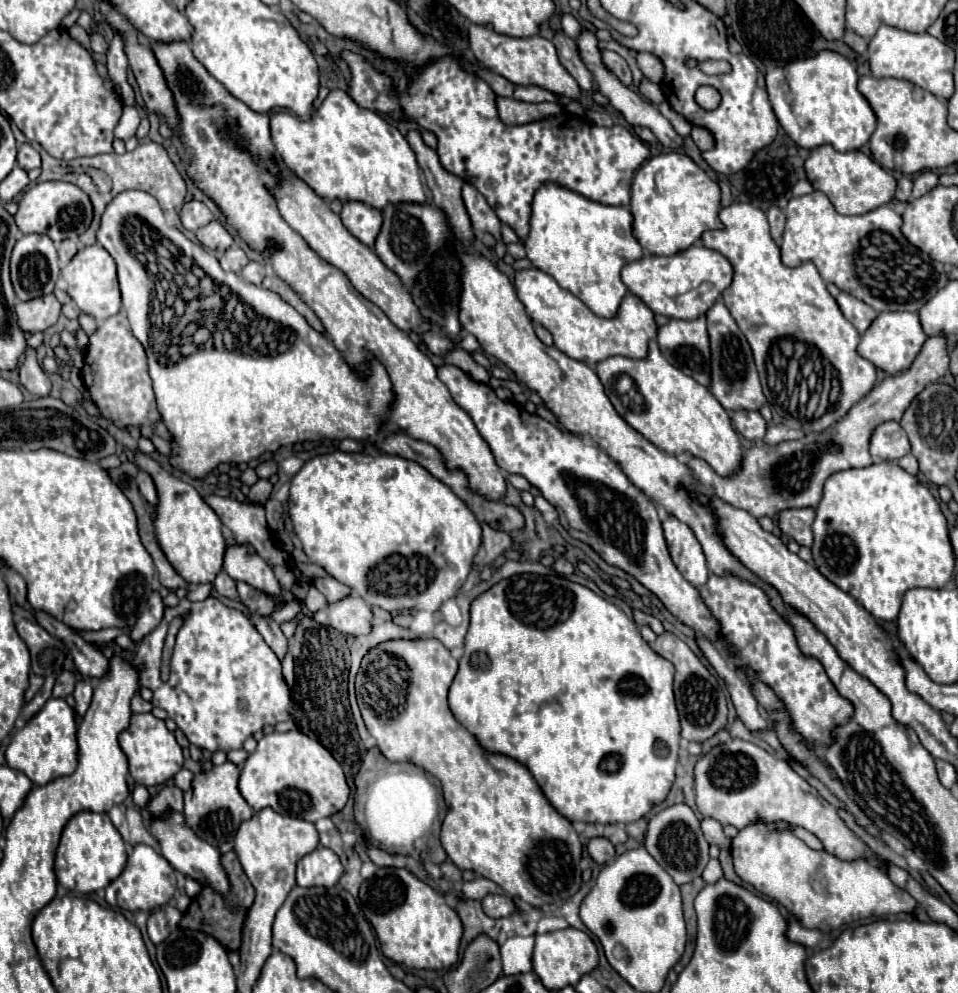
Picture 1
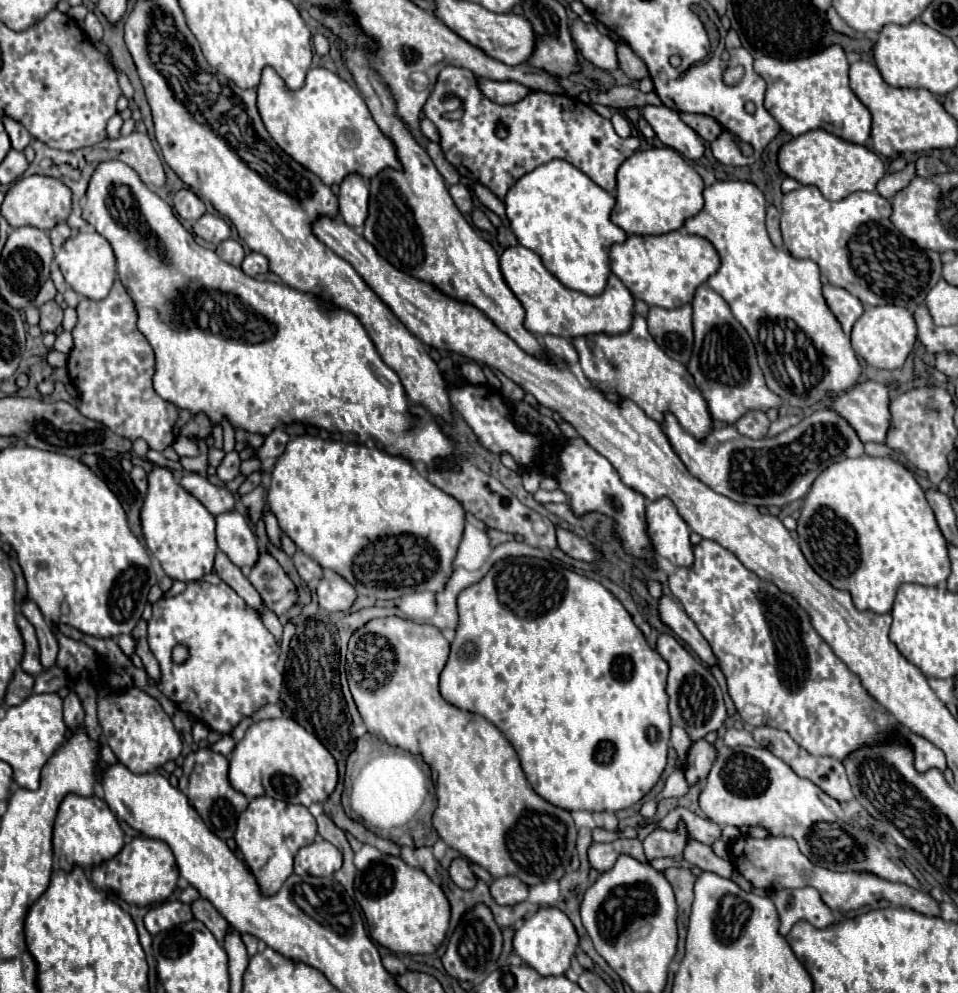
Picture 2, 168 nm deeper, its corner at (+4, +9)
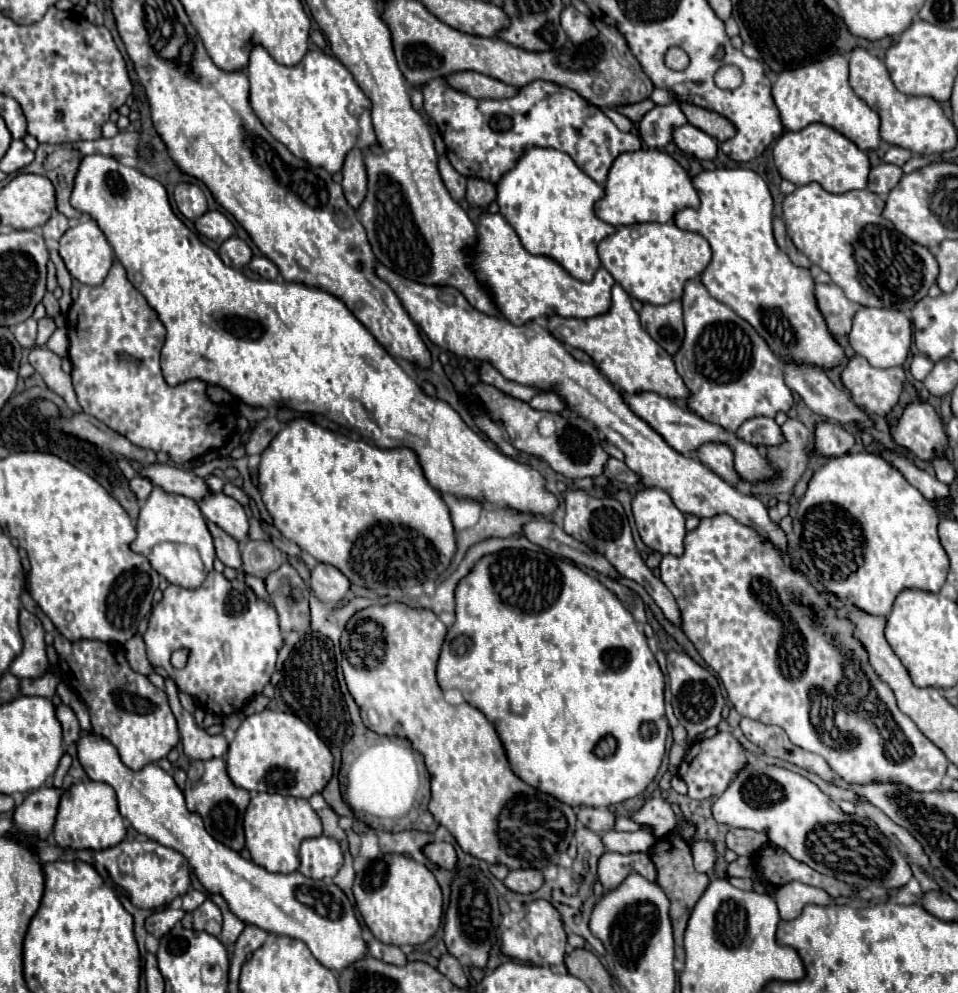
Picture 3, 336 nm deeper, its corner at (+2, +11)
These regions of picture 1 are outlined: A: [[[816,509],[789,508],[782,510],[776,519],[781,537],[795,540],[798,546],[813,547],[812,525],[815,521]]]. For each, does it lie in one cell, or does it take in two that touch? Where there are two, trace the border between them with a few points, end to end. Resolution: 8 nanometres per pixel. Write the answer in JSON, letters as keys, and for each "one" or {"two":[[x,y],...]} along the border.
{"A":"one"}

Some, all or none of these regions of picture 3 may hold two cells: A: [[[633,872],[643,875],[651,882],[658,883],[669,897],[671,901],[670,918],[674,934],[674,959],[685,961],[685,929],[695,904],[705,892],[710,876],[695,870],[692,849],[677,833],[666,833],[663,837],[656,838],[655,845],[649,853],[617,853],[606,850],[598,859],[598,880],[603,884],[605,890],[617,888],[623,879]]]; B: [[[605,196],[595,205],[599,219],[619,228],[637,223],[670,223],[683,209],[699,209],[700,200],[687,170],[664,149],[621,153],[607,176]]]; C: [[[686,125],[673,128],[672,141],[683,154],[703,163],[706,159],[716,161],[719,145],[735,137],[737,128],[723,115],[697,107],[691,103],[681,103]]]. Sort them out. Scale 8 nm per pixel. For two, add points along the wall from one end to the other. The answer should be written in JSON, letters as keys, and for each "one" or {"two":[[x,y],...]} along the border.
{"A":{"two":[[649,853],[648,855],[655,867],[656,881]]},"B":"one","C":{"two":[[687,122],[712,136],[719,144]]}}

